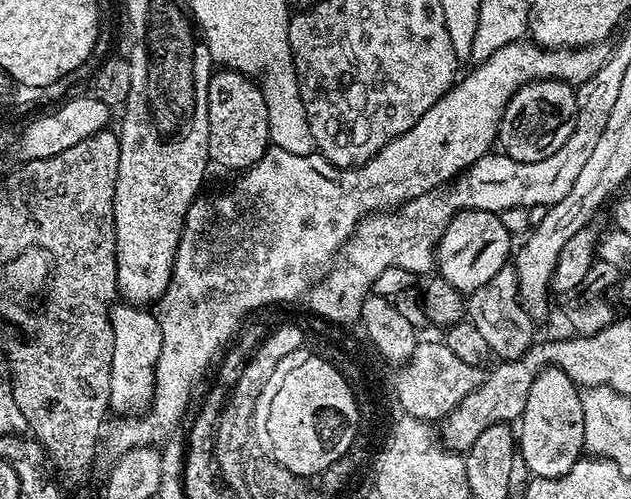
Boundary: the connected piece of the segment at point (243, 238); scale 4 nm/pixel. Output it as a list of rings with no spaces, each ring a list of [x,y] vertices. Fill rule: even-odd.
[[[532,39],[507,43],[485,61],[474,64],[474,69],[466,77],[464,74],[448,93],[444,93],[426,111],[423,119],[415,123],[415,127],[383,146],[371,160],[356,169],[341,169],[316,151],[307,155],[291,155],[291,151],[271,147],[257,165],[252,165],[238,176],[241,178],[230,189],[222,193],[206,192],[196,197],[185,216],[185,226],[173,260],[173,280],[155,305],[163,347],[157,360],[153,400],[147,411],[126,420],[129,422],[121,429],[122,446],[153,447],[173,437],[189,405],[193,384],[200,379],[209,360],[222,352],[221,341],[229,336],[232,338],[242,328],[241,320],[252,309],[277,305],[280,301],[293,301],[296,297],[304,298],[315,281],[313,272],[321,268],[324,270],[345,249],[353,229],[362,218],[392,210],[449,182],[488,154],[498,140],[503,111],[517,89],[532,81],[566,81],[574,87],[581,86],[603,67],[609,55],[610,50],[604,44],[579,49],[545,49]]]

